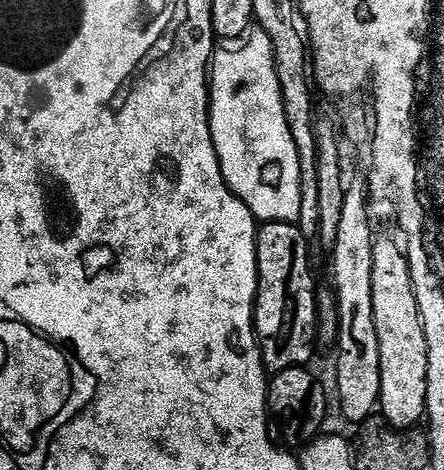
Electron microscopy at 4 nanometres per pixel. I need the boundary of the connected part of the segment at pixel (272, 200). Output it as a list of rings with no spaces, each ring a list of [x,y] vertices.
[[[257,25],[250,26],[240,37],[223,40],[213,50],[208,120],[222,177],[232,193],[245,203],[257,221],[296,223],[302,209],[298,150],[295,149],[289,126],[286,125],[282,91],[279,89],[278,76],[274,71],[271,41]]]

